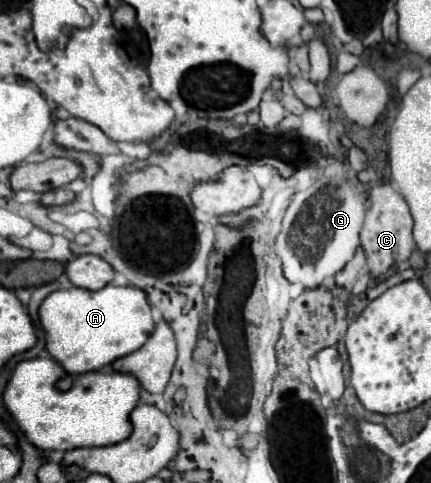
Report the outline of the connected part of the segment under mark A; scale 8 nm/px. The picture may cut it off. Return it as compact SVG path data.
M106 285L100 291L88 291L80 287L58 289L50 293L40 305L40 321L46 331L48 353L62 363L66 379L58 387L70 387L70 379L82 371L102 369L114 359L130 355L146 343L154 331L154 319L150 313L148 297L134 285L116 287Z

